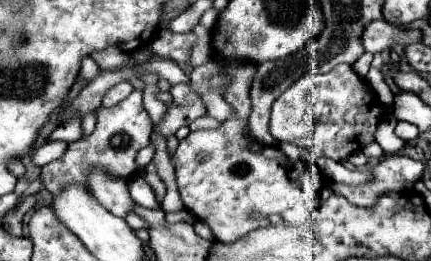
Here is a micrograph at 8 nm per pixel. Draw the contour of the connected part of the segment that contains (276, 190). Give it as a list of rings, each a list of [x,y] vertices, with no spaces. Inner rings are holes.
[[[254,65],[246,67],[228,67],[226,73],[234,75],[228,93],[224,95],[226,101],[236,109],[238,119],[222,123],[214,131],[192,131],[186,139],[180,141],[178,149],[172,155],[176,167],[176,187],[186,205],[186,209],[202,221],[208,221],[216,241],[232,243],[246,237],[250,231],[268,227],[268,219],[252,219],[250,213],[258,211],[262,215],[282,215],[290,207],[290,177],[288,157],[274,147],[260,145],[252,141],[248,131],[248,115],[250,115],[250,99],[248,89],[250,81],[256,73]],[[198,151],[210,153],[206,161],[198,161]],[[266,151],[274,151],[274,157],[268,157]]]

